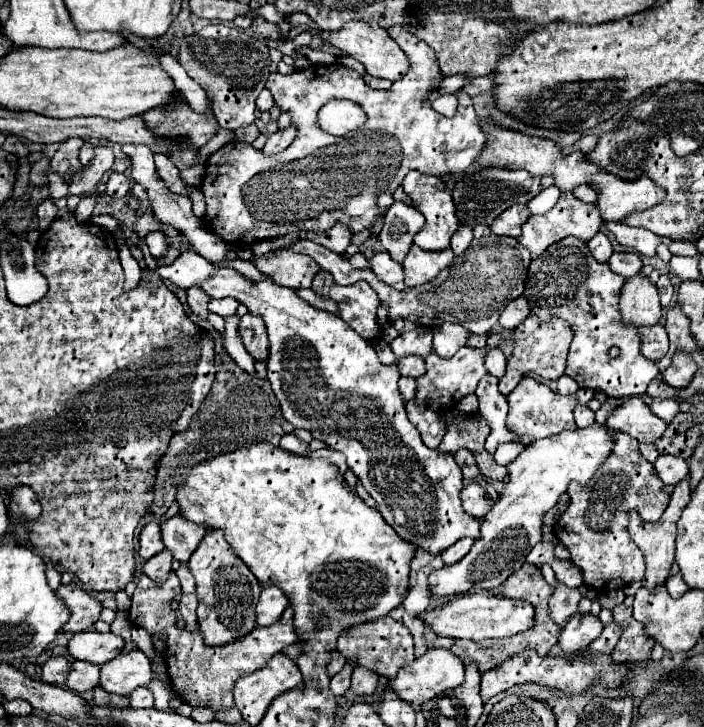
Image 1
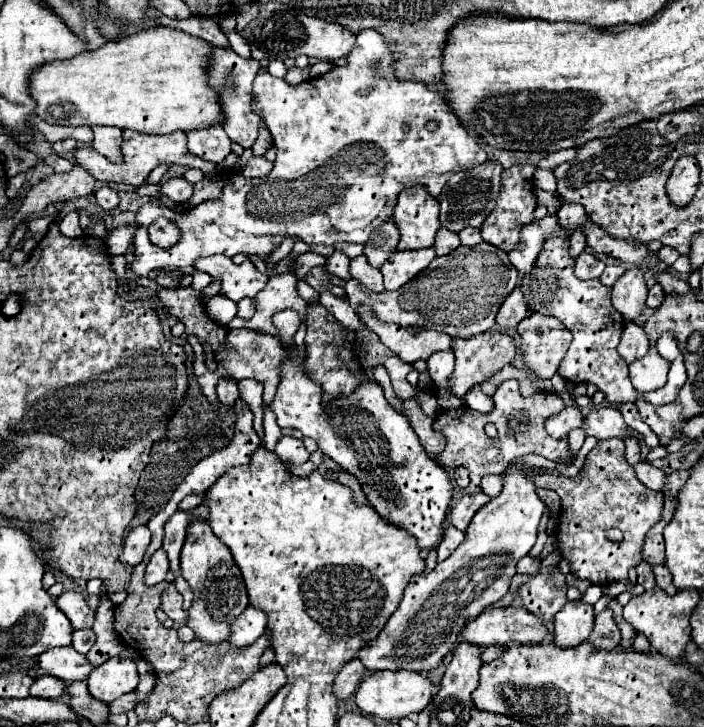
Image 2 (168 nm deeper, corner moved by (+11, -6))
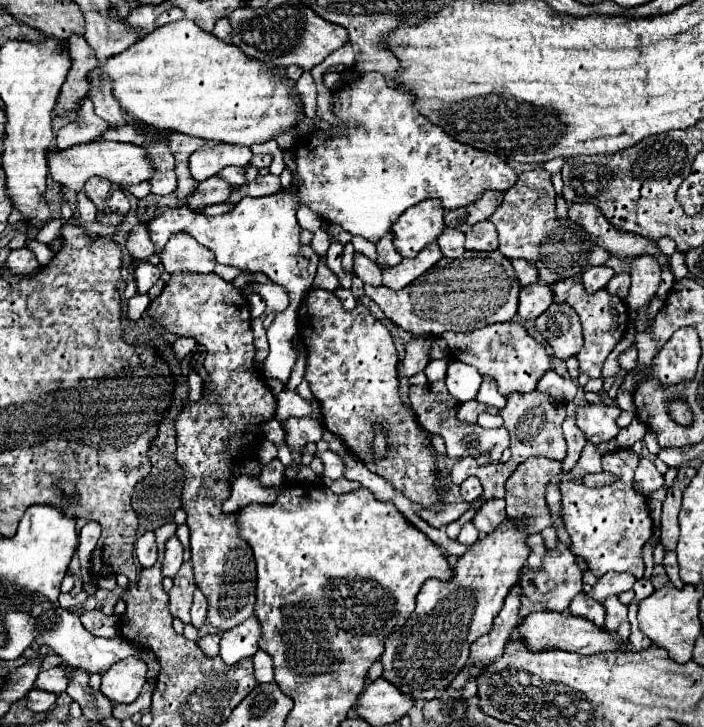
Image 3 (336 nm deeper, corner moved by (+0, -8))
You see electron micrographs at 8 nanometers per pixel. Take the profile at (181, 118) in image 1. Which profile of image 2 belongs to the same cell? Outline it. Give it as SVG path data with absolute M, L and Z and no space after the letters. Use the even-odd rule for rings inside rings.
M124 130L122 134L122 162L116 164L96 152L94 148L76 148L74 150L74 160L78 166L84 166L88 174L92 174L98 182L110 184L110 182L120 182L120 184L130 184L130 186L144 186L148 174L160 166L160 164L188 164L188 166L198 166L202 172L214 172L218 168L212 162L204 162L200 158L194 158L186 150L186 134L184 132L172 132L172 134L146 134L146 132L128 132Z

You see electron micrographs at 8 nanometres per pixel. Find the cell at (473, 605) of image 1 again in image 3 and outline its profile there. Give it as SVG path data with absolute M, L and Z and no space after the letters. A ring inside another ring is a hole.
M549 610L533 612L515 628L517 628L519 640L533 652L565 650L565 652L577 652L577 654L597 654L597 652L623 648L619 638L615 638L615 636L607 634L605 630L593 626L585 618L575 618L571 614L561 614L561 612L549 612Z

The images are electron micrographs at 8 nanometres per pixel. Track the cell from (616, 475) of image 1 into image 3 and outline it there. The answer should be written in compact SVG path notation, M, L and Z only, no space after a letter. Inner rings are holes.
M619 448L603 454L603 470L617 474L619 480L603 488L585 488L581 480L563 482L561 504L565 528L571 536L571 552L585 558L589 570L601 578L605 572L631 572L635 578L643 578L645 564L641 558L641 546L653 534L653 518L649 512L647 496L633 488L633 474L639 464L639 456L631 448Z

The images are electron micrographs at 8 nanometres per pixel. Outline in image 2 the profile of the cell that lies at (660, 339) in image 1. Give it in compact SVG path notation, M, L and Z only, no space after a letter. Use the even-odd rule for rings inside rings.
M634 322L626 324L626 328L622 332L622 340L618 344L618 352L628 364L632 364L634 360L638 360L646 354L646 334L638 324L634 324Z

